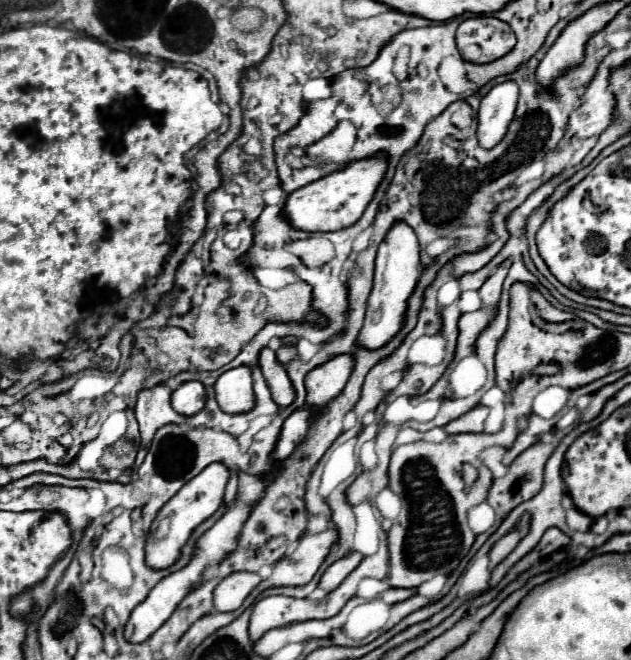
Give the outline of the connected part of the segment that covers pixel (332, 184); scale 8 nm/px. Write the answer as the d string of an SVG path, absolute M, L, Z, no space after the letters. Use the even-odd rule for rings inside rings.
M365 157L351 161L343 169L317 179L289 195L283 213L289 217L293 227L303 231L337 231L353 225L373 199L381 179L385 177L385 157Z

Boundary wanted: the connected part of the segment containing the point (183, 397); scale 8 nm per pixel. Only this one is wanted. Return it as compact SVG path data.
M197 381L179 385L171 395L171 405L177 413L191 417L205 407L205 387Z

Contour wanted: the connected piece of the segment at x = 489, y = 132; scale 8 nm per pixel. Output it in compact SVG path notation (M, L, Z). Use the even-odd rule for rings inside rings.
M513 81L495 85L481 101L477 111L477 141L483 149L495 147L513 121L519 89Z

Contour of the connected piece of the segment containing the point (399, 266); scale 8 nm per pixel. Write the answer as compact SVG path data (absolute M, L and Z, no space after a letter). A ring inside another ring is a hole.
M405 223L393 225L389 235L383 239L377 251L375 261L375 283L373 291L367 301L367 315L363 329L357 339L357 347L361 349L381 349L381 345L387 345L403 327L407 303L417 287L419 281L419 243L413 233L413 229Z

